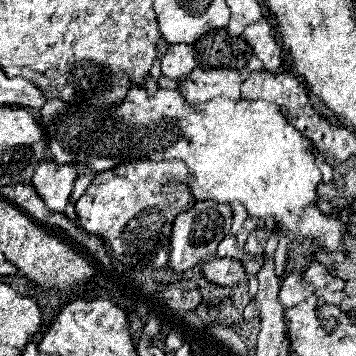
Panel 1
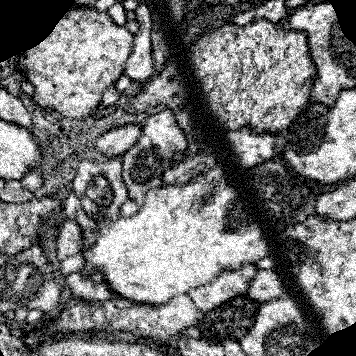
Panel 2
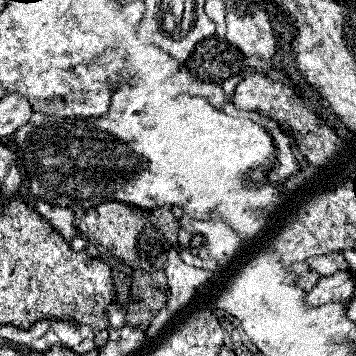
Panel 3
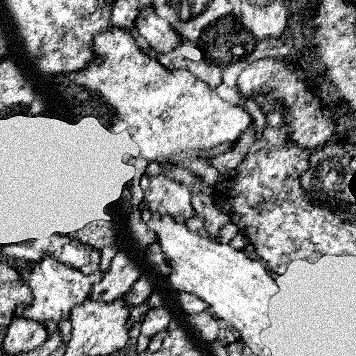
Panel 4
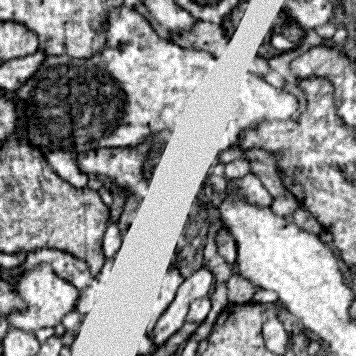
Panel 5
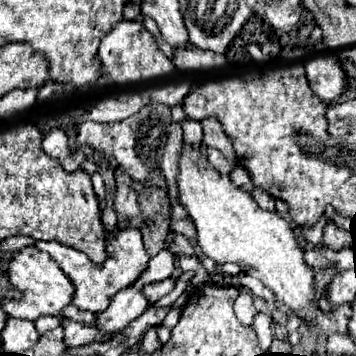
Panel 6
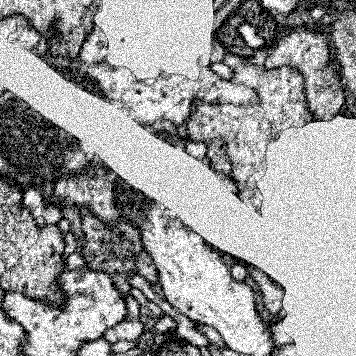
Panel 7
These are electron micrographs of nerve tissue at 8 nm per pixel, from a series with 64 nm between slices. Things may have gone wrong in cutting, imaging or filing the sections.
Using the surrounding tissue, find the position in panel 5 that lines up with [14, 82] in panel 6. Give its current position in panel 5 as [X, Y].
[11, 54]

